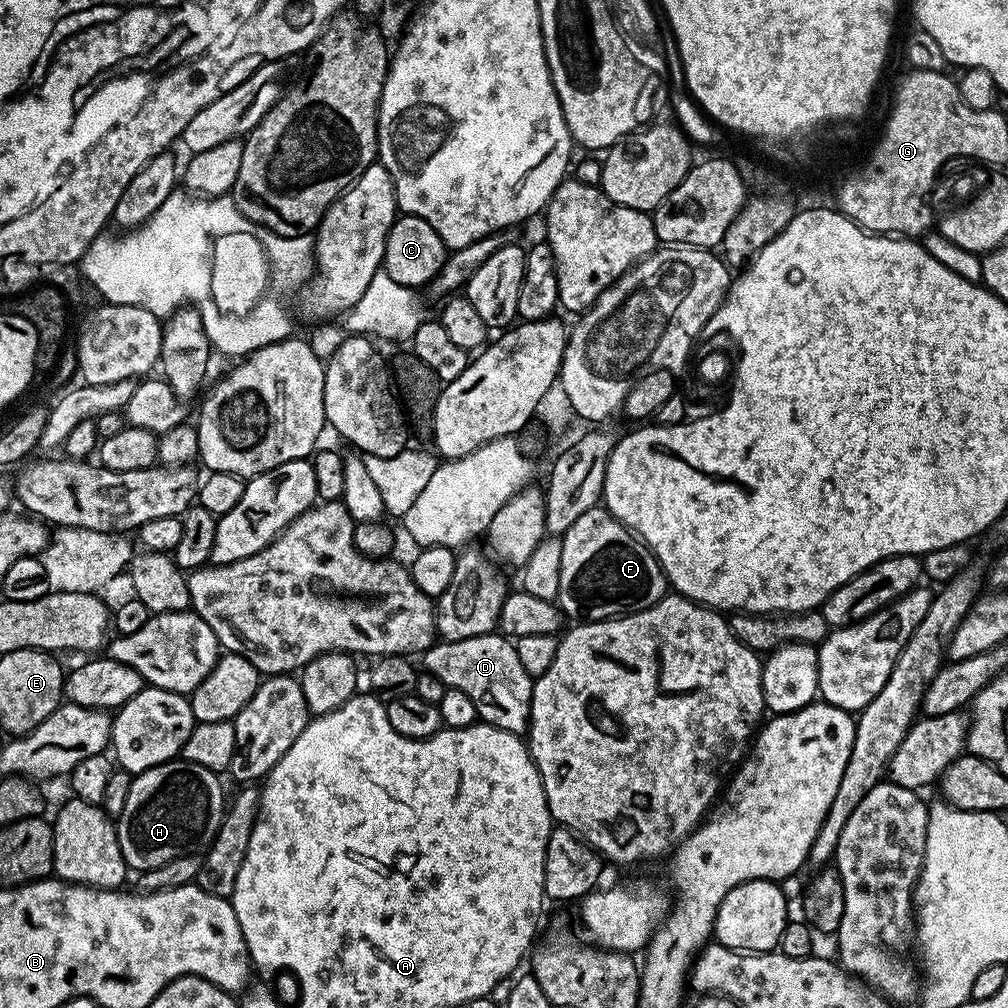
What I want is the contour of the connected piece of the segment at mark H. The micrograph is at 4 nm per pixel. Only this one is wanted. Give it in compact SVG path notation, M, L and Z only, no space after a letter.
M183 758L168 760L145 772L135 773L132 776L130 795L126 798L126 807L115 821L118 846L129 869L137 873L149 872L179 856L200 854L211 848L226 811L226 796L224 800L224 788L220 785L220 779L217 773L206 770L206 766L192 764Z

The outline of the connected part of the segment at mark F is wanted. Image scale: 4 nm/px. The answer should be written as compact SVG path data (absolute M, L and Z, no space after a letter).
M603 506L586 510L561 539L562 564L561 586L558 607L569 621L615 620L618 616L628 616L631 612L641 612L654 606L669 591L668 579L664 577L662 566L654 553L644 545L636 533L620 520L615 520Z

